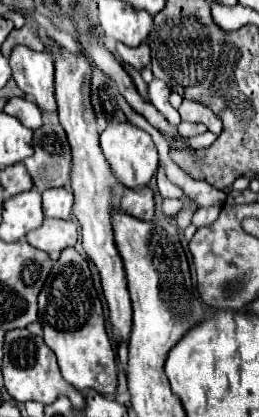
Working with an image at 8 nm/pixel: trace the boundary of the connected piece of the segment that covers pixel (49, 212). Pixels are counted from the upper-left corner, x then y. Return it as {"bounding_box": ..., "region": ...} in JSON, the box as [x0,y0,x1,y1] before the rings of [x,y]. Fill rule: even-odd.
{"bounding_box":[43,189,73,219],"region":[[[47,189],[43,191],[43,213],[45,217],[71,219],[73,193],[69,189]]]}

